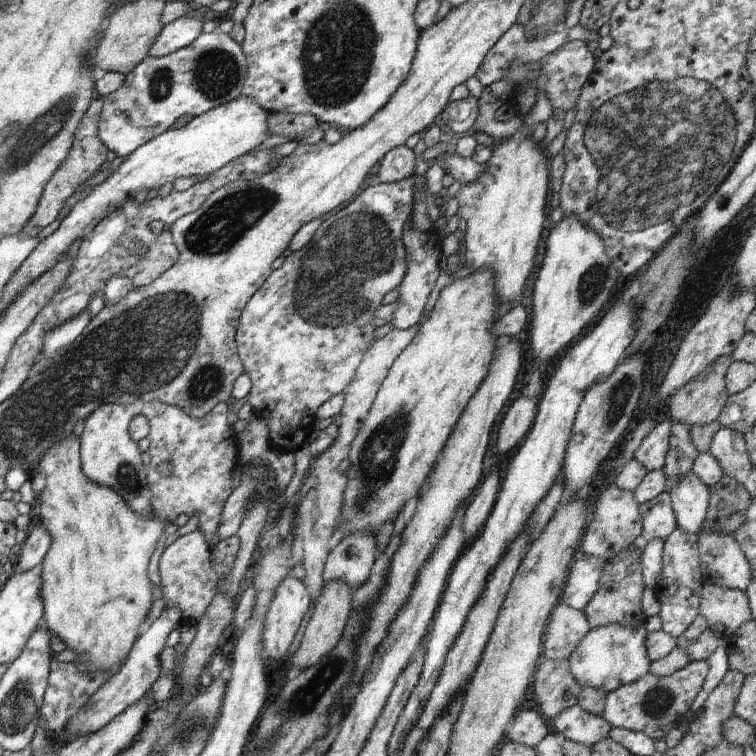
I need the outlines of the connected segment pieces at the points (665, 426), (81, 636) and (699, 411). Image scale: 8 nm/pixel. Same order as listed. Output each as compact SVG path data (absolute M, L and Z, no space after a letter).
M670 421L658 423L650 434L644 437L634 452L634 459L640 462L647 471L663 470L669 448L671 428Z
M68 436L48 448L38 460L39 472L46 480L44 489L38 494L42 500L40 521L50 534L50 546L41 562L40 574L44 599L43 626L65 642L68 649L76 652L76 664L86 674L94 674L117 669L139 637L138 628L146 620L157 595L146 571L148 562L169 522L158 518L148 520L134 514L114 490L94 484L82 470L79 446L78 436Z
M720 356L716 362L712 362L712 366L706 366L694 380L672 393L672 396L668 398L668 410L670 410L672 421L688 424L688 427L716 421L730 395L726 390L725 374L732 362L733 360L730 360L728 356Z

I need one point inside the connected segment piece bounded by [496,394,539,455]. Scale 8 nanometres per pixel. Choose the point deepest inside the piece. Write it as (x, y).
(520, 417)

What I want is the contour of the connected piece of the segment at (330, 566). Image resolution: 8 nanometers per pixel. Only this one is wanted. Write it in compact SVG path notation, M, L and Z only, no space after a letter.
M360 530L348 534L340 540L340 544L330 550L323 570L323 582L340 580L348 584L352 591L356 590L368 580L379 554L374 532Z

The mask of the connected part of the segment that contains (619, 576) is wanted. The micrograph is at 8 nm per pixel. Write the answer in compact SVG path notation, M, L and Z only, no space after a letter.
M632 545L629 547L614 555L607 562L607 565L603 568L601 579L598 582L598 590L590 599L590 602L583 608L590 630L596 630L600 626L619 624L612 622L620 622L622 620L620 614L634 614L640 620L645 620L646 618L642 614L641 608L642 594L644 594L646 587L642 578L642 571L640 570L642 568L640 566L642 551L640 549L636 550Z

